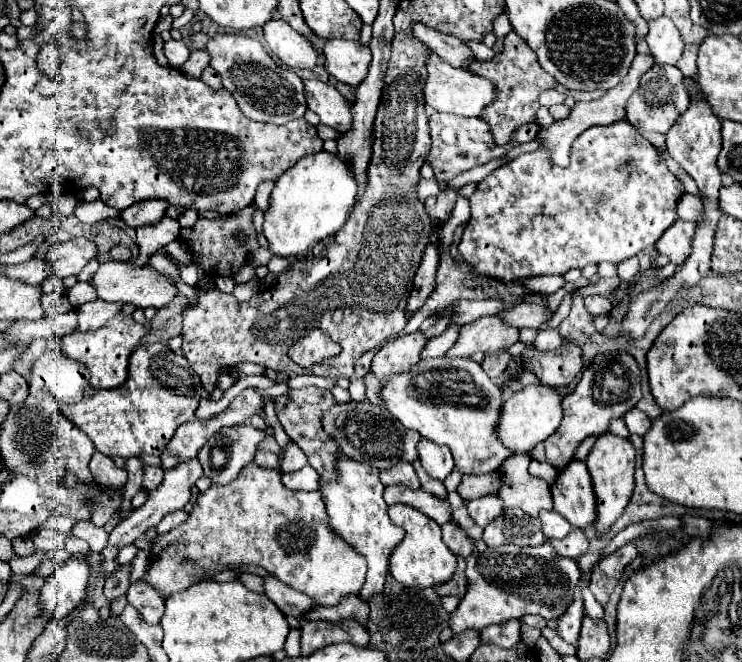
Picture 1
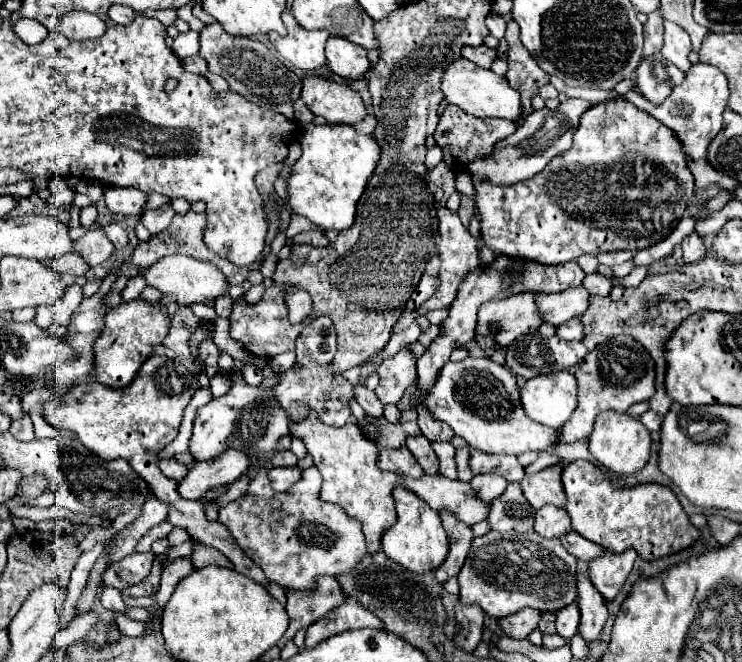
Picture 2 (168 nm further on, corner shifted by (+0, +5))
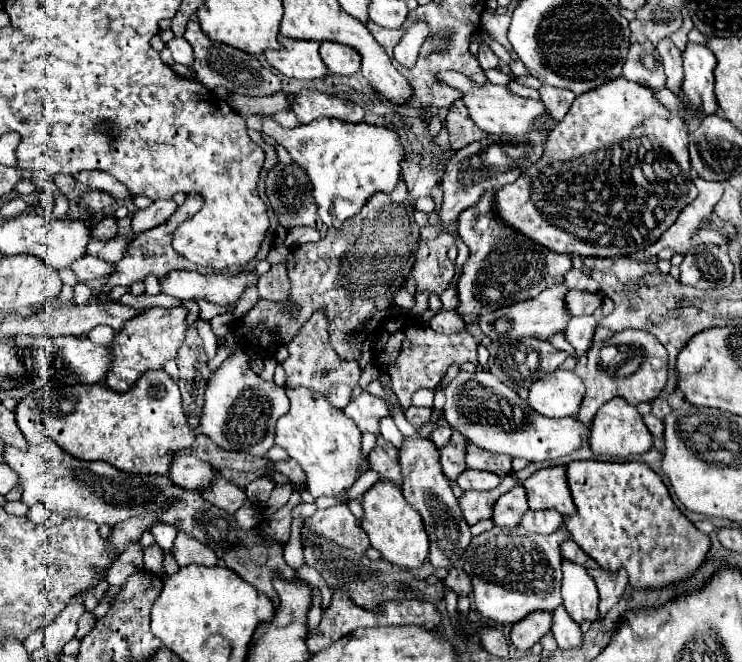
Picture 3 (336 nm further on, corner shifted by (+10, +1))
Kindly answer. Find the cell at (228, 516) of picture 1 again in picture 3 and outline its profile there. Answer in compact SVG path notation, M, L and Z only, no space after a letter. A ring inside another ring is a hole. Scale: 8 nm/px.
M343 504L331 506L327 510L317 510L307 522L305 528L315 532L317 538L331 540L343 548L363 552L369 546L369 538L361 526L355 524L355 516Z

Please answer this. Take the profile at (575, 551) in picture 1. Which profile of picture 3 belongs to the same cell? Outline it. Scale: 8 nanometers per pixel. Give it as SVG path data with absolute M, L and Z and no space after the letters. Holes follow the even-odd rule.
M571 538L561 544L561 556L565 560L569 560L569 562L575 562L575 564L583 566L583 568L597 568L597 564L593 562L593 558L589 558Z

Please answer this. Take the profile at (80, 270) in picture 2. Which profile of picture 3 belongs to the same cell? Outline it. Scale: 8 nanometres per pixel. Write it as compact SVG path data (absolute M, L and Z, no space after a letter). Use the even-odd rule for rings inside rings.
M83 256L83 258L75 260L69 268L75 272L79 282L87 282L93 278L107 278L109 272L113 272L113 264L101 262L95 256Z

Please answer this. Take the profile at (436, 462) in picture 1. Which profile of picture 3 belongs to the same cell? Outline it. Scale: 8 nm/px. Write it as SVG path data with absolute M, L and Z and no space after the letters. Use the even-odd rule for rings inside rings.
M493 192L485 194L475 206L465 208L457 218L459 236L469 246L469 258L457 278L459 304L455 312L463 320L471 320L477 314L487 312L487 304L493 304L493 310L497 310L535 298L541 290L563 284L563 276L571 268L571 256L545 252L545 248L525 240L525 236L509 232L505 224L497 224L497 220L493 220L493 212L489 212L489 208L493 208Z

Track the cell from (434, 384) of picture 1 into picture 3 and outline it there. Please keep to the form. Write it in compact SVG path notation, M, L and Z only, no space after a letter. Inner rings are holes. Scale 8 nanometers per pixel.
M477 368L473 372L461 370L445 388L445 396L445 420L449 420L449 424L471 444L487 452L525 458L529 462L545 462L571 454L589 434L589 428L571 416L561 420L537 416L537 412L533 412L517 392L485 368Z

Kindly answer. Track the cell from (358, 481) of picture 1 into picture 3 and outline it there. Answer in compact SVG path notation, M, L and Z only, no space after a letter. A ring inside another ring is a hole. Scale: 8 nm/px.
M295 388L287 390L287 396L291 400L291 408L277 420L277 446L285 448L303 468L307 476L307 490L313 494L313 498L329 496L337 498L341 504L347 504L349 496L345 492L367 470L367 458L361 452L361 430L323 396L317 396L317 392Z

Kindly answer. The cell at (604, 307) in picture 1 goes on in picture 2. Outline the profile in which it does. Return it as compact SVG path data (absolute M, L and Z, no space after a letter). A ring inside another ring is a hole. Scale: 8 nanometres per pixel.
M587 274L583 278L583 286L593 294L593 296L609 296L611 292L611 280L601 276L601 274Z

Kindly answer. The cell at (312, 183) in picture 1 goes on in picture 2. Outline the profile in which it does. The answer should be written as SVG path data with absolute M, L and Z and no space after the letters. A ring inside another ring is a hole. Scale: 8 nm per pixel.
M323 124L323 126L303 126L299 134L301 144L301 158L295 162L293 172L289 176L289 210L295 214L307 216L311 222L319 224L323 230L345 230L351 228L355 222L355 206L365 192L367 182L371 180L379 160L381 160L381 146L377 144L373 134L357 134L349 124Z

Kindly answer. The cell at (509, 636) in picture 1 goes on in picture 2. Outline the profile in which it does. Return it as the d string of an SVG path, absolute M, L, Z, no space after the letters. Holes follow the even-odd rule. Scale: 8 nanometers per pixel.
M523 608L523 610L519 610L517 614L511 614L511 616L507 616L507 618L501 618L501 620L499 620L499 626L501 626L501 630L503 630L509 638L523 640L523 638L527 638L533 630L539 628L541 616L543 616L543 612L539 612L537 608Z

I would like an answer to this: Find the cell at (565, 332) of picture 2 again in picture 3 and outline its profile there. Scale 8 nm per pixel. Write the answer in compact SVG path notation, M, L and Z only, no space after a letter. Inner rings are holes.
M595 312L595 314L591 314L591 316L569 318L567 328L565 328L565 338L567 338L567 342L575 348L577 354L589 350L593 332L595 332L595 328L597 328L597 324L599 324L599 318L601 318L601 312Z

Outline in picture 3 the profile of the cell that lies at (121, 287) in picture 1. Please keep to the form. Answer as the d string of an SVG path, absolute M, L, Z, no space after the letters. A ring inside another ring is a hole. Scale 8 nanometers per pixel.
M175 270L159 282L163 294L179 300L207 300L221 306L233 306L245 288L257 284L257 276L255 272L229 276L221 272L199 274L193 270Z

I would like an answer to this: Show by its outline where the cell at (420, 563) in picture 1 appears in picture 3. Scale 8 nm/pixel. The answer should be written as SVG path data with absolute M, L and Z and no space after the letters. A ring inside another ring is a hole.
M379 480L375 486L371 486L363 496L363 530L369 536L369 542L375 550L381 552L381 558L399 566L399 568L419 568L427 556L429 556L429 538L421 520L421 514L417 514L415 508L411 508L401 490L393 482Z

